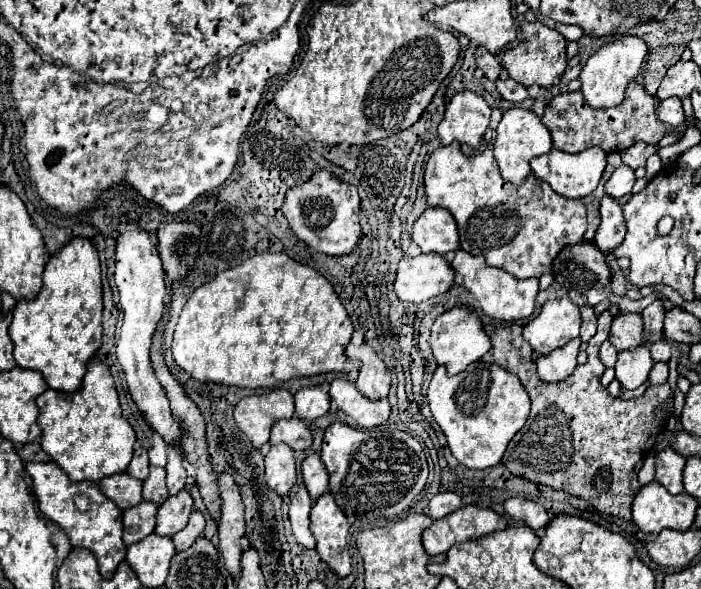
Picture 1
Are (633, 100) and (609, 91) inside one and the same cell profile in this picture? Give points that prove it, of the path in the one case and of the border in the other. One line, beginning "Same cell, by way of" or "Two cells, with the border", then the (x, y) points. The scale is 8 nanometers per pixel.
Two cells, with the border (581, 90), (585, 102), (590, 107), (615, 107), (624, 100), (628, 83), (640, 79)

